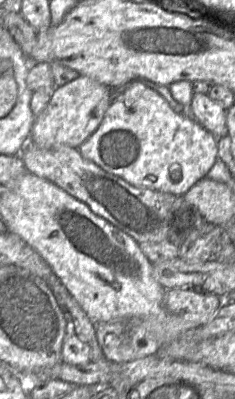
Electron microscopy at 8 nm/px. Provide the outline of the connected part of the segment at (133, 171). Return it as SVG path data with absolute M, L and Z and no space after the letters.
M135 80L112 101L99 127L78 149L85 159L134 186L183 196L215 164L218 139L192 117L176 113L158 92Z

